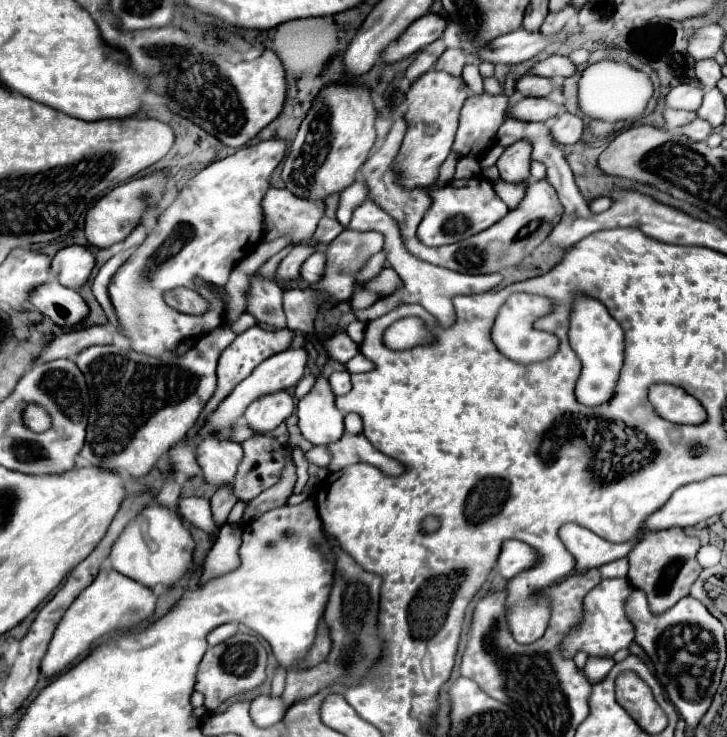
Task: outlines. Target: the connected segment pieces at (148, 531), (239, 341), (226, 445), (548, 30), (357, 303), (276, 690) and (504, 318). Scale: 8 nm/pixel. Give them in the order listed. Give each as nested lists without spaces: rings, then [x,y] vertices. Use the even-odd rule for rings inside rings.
[[[152,503],[136,515],[136,519],[126,525],[122,535],[116,539],[110,551],[110,563],[116,571],[122,575],[128,575],[130,579],[136,579],[138,583],[144,583],[150,589],[160,589],[160,587],[172,587],[174,581],[178,581],[192,563],[192,551],[194,551],[194,539],[184,529],[180,517],[160,505]]]
[[[258,325],[246,329],[242,335],[238,335],[238,337],[230,343],[230,347],[220,355],[220,359],[218,359],[218,371],[216,371],[216,373],[218,373],[218,387],[216,387],[214,395],[208,399],[208,403],[204,405],[204,411],[200,413],[196,425],[186,433],[186,439],[192,439],[192,435],[196,437],[196,435],[202,431],[204,421],[208,419],[208,415],[212,415],[212,413],[216,411],[216,407],[232,393],[232,389],[234,389],[240,381],[244,381],[244,379],[254,371],[254,367],[258,367],[264,359],[268,359],[268,357],[272,357],[272,355],[276,355],[276,353],[288,349],[288,347],[292,345],[294,335],[296,335],[296,333],[294,333],[292,329],[288,329],[288,327],[286,327],[286,329],[276,329],[276,331],[266,331],[266,329],[258,327]]]
[[[228,433],[206,435],[196,449],[196,461],[208,483],[220,487],[232,483],[236,467],[242,459],[242,445],[224,437]]]
[[[568,3],[568,5],[566,5],[564,9],[560,9],[560,11],[550,11],[550,13],[546,15],[540,31],[542,31],[544,35],[554,35],[554,33],[558,33],[558,31],[568,23],[568,19],[570,19],[574,13],[576,13],[576,7],[574,7],[572,3]]]
[[[360,289],[358,293],[354,293],[354,297],[352,297],[352,309],[356,309],[356,311],[360,311],[360,309],[366,309],[368,305],[372,305],[376,301],[376,295],[372,295],[372,293],[368,293],[368,291],[364,291],[364,289]]]
[[[279,666],[276,670],[275,676],[271,684],[271,695],[280,696],[282,695],[285,688],[285,679],[287,676],[286,670]]]
[[[526,293],[512,294],[501,307],[498,317],[496,317],[496,325],[492,329],[492,341],[496,343],[496,347],[506,357],[512,357],[518,363],[534,363],[534,361],[548,359],[556,351],[558,339],[554,335],[550,335],[550,333],[536,331],[530,323],[534,323],[538,317],[546,315],[550,311],[550,307],[552,307],[550,301],[544,299],[544,297],[534,297],[534,295],[526,295]]]

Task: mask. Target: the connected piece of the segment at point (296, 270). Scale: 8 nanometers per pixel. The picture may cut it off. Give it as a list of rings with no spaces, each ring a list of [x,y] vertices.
[[[294,247],[278,265],[276,271],[276,281],[294,281],[300,275],[300,263],[304,263],[304,259],[308,259],[310,253],[314,253],[316,249],[312,247]]]

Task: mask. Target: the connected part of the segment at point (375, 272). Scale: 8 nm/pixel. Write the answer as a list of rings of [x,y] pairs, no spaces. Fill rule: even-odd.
[[[380,251],[378,255],[372,255],[368,259],[368,263],[362,267],[362,271],[356,273],[356,283],[364,285],[364,283],[372,281],[374,277],[378,277],[380,271],[384,269],[384,263],[386,263],[386,251]]]

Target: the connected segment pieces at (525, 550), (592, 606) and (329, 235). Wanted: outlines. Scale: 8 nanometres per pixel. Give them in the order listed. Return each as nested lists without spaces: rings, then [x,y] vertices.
[[[506,541],[502,545],[502,553],[498,557],[498,569],[502,573],[502,577],[512,579],[518,573],[524,573],[528,569],[532,569],[538,561],[538,553],[536,549],[532,549],[530,545],[522,543],[522,541]]]
[[[626,577],[600,581],[600,585],[596,585],[586,595],[584,599],[584,609],[586,609],[584,623],[564,639],[564,653],[574,655],[576,651],[584,649],[588,655],[612,657],[618,649],[628,647],[634,639],[634,629],[626,617],[624,606],[632,591],[633,587]]]
[[[323,216],[314,233],[314,239],[323,244],[328,244],[343,230],[344,227],[336,219]]]

